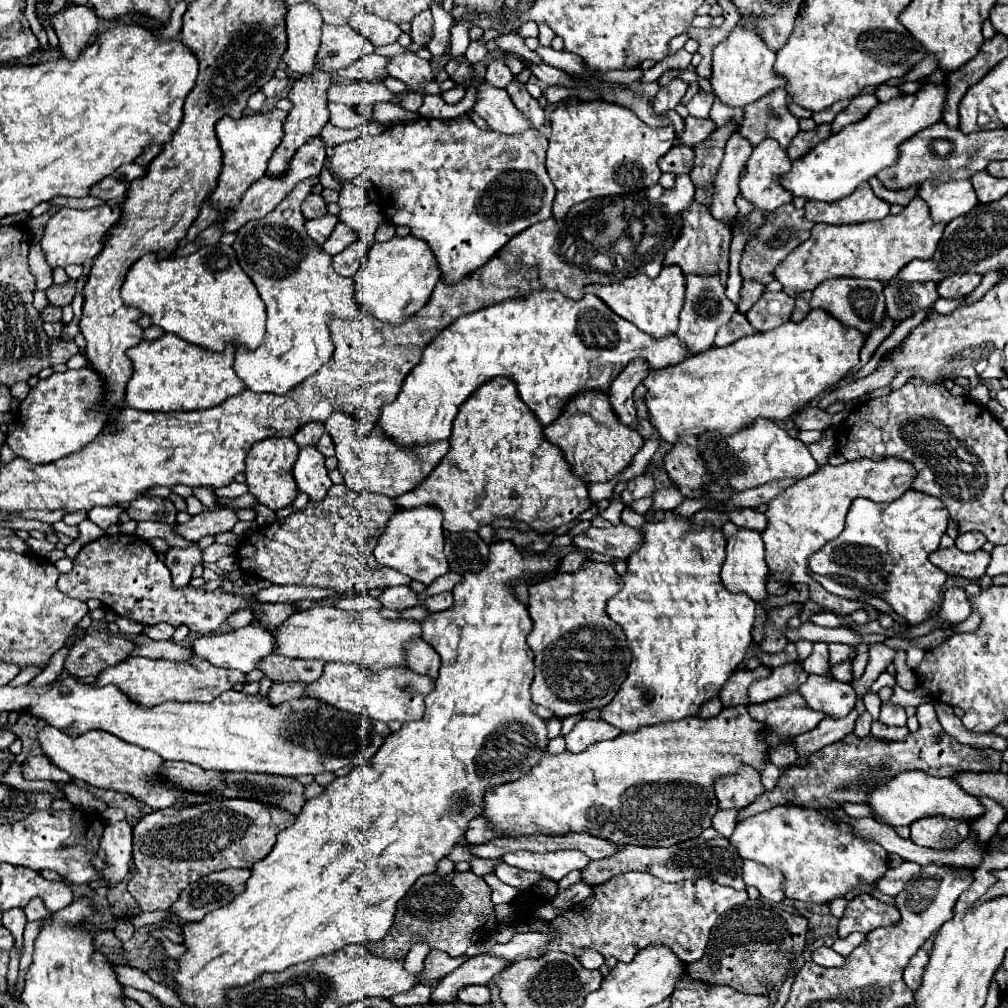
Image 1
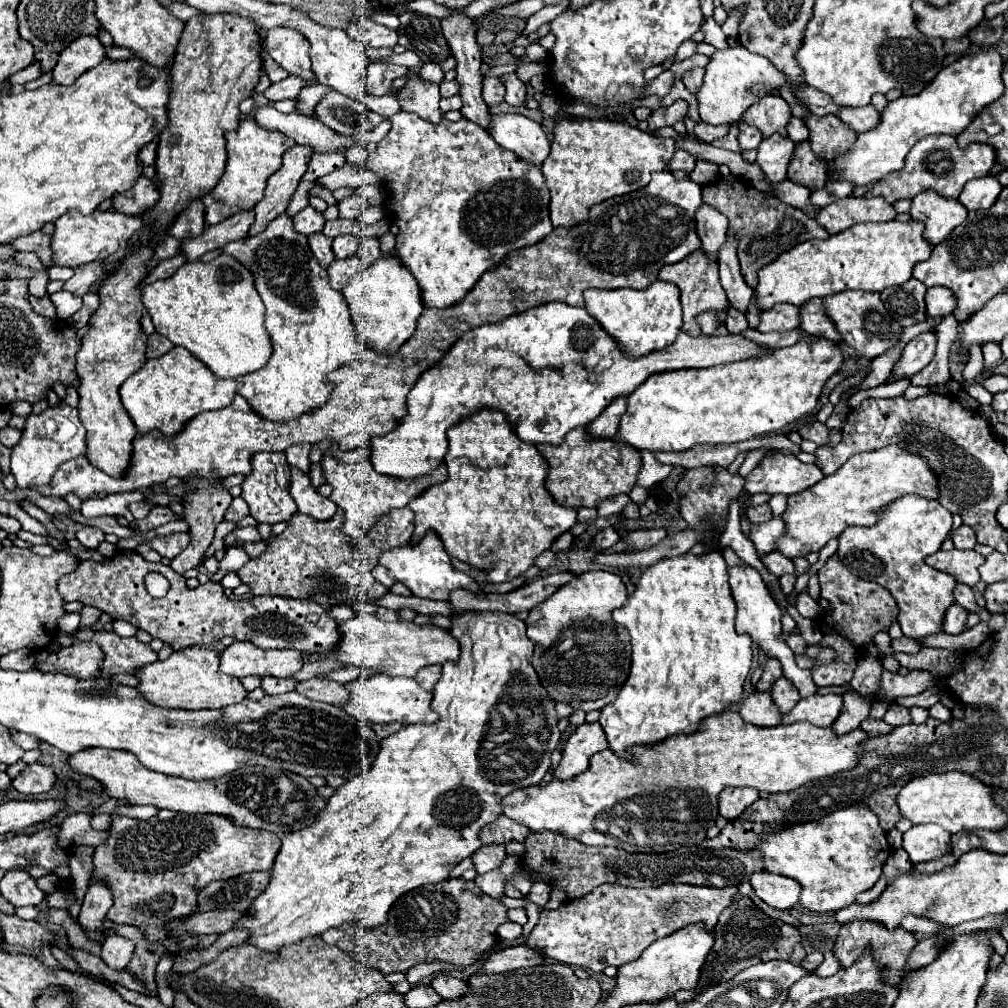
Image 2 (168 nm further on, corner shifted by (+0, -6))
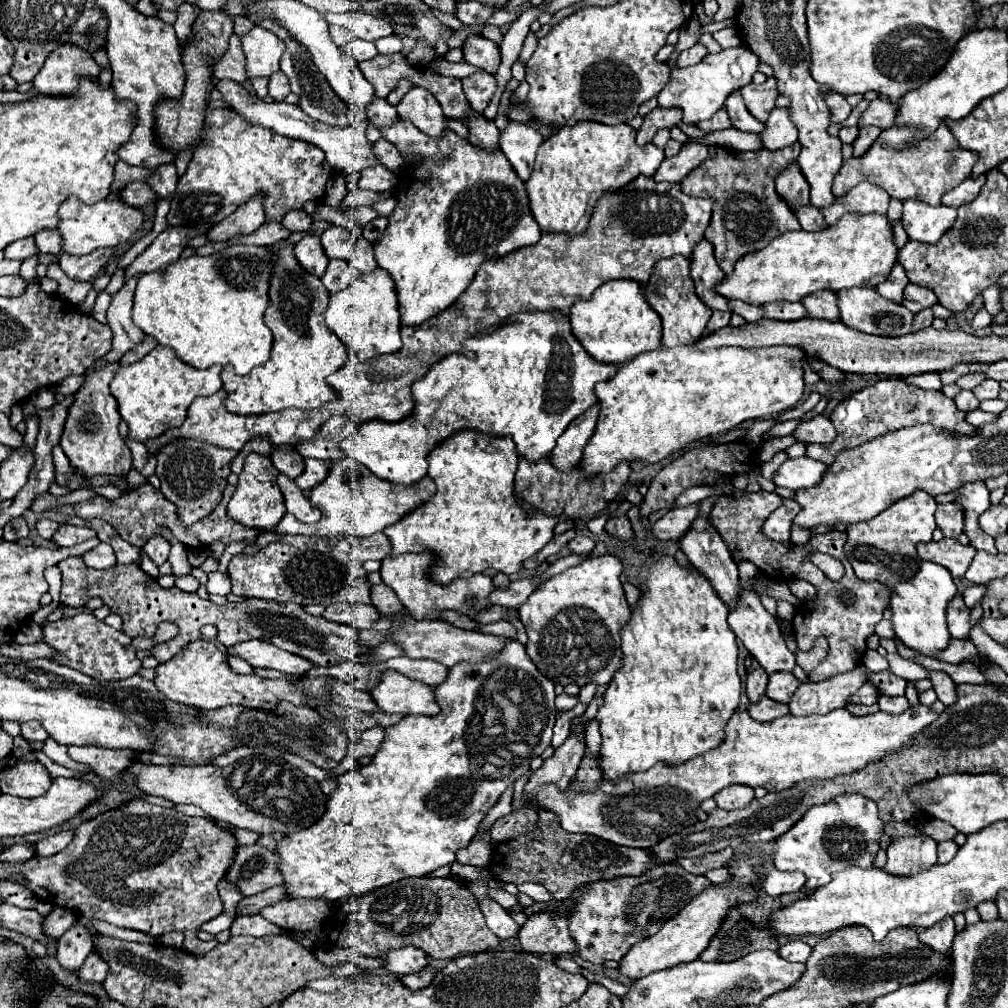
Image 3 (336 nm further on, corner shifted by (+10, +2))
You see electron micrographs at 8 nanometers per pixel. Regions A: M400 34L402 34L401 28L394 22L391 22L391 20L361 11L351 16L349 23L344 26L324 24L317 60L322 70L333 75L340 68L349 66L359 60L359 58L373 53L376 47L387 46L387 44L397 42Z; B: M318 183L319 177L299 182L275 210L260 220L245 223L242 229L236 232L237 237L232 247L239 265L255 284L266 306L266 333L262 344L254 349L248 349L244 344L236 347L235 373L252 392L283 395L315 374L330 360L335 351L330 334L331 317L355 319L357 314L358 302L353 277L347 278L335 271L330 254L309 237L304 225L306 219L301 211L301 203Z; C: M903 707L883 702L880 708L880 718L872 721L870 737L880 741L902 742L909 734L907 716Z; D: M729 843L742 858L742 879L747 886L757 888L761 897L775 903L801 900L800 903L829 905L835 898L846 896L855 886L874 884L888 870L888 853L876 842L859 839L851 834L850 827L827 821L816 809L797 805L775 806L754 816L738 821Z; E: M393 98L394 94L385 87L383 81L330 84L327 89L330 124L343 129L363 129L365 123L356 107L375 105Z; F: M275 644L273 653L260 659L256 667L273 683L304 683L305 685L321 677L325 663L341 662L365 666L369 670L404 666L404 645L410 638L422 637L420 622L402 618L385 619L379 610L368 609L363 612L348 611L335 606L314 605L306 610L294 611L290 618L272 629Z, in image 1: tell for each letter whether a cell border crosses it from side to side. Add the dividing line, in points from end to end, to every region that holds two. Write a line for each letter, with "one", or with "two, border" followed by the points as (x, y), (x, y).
A: two, border (348, 24), (361, 33), (375, 47)
B: one
C: two, border (878, 721), (885, 725), (905, 725)
D: two, border (742, 859), (747, 858), (759, 864), (777, 868), (782, 876), (781, 887), (786, 899)
E: two, border (328, 102), (340, 102), (355, 107)
F: two, border (271, 653), (296, 658), (318, 659), (325, 662)

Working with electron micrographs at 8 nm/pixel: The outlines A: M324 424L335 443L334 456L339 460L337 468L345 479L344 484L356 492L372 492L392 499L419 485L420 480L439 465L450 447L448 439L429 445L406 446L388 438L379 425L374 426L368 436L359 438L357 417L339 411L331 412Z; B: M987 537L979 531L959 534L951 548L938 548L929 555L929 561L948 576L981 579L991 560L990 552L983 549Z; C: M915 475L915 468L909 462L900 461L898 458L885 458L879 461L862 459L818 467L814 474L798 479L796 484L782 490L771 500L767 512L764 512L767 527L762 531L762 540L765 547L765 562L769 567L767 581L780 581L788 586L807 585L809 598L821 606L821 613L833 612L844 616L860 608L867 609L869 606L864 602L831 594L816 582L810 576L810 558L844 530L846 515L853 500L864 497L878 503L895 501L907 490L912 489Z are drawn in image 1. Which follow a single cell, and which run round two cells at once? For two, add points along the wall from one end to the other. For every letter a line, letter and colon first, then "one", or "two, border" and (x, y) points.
A: one
B: two, border (954, 545), (968, 552), (979, 548), (982, 549)
C: one

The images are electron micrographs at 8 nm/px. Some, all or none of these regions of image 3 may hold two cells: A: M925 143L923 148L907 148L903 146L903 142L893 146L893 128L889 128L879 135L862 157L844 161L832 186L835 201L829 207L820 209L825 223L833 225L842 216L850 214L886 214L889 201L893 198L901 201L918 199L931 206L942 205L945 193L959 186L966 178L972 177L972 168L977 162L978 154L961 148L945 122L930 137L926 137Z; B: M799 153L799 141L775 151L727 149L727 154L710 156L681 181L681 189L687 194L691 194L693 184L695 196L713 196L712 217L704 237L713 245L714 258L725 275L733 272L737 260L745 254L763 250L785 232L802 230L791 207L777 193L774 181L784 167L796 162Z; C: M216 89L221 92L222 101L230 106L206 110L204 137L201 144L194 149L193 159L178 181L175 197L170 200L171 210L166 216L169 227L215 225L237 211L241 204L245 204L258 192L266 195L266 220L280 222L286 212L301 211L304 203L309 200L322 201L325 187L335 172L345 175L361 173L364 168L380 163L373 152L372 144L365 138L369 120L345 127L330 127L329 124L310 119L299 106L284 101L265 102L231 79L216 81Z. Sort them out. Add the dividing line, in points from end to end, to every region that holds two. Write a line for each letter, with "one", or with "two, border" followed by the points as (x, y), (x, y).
A: two, border (836, 197), (843, 195), (854, 185), (862, 181), (870, 181), (878, 185), (890, 198)
B: one
C: two, border (229, 107), (251, 123), (315, 144), (335, 171)

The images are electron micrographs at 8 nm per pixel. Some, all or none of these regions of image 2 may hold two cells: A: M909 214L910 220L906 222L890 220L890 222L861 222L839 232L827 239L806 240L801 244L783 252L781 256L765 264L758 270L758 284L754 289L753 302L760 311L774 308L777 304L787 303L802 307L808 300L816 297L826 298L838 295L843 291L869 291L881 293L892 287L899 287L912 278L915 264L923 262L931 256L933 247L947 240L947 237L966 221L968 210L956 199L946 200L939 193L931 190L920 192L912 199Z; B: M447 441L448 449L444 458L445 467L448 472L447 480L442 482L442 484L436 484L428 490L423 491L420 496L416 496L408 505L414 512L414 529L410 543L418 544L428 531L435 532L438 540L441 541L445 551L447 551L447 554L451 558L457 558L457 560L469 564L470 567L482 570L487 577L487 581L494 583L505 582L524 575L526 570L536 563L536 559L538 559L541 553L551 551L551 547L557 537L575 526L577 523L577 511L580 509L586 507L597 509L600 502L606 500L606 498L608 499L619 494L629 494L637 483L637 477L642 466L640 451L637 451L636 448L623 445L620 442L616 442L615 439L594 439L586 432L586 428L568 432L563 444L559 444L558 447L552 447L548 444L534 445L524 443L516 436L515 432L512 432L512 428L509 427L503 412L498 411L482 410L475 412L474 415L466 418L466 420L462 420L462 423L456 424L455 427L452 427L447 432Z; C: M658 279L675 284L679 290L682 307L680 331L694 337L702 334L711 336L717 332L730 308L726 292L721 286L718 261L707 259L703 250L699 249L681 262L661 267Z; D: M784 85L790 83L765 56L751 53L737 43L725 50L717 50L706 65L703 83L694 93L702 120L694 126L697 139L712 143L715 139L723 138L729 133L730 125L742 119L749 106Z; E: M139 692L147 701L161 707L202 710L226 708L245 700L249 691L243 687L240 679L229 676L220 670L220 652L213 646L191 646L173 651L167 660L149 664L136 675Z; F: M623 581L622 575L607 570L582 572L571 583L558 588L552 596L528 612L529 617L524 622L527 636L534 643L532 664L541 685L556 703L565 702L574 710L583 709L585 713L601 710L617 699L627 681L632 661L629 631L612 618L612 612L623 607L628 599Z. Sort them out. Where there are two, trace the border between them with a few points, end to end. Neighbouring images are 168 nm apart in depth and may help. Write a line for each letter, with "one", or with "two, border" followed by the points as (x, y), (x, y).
A: two, border (911, 219), (916, 219), (923, 226), (922, 237), (932, 247)
B: two, border (536, 445), (547, 467), (544, 486), (550, 496), (557, 503), (578, 510)
C: two, border (721, 323), (711, 310), (705, 311), (697, 317), (702, 333)
D: two, border (701, 121), (709, 124), (727, 123), (729, 125)
E: one
F: one

